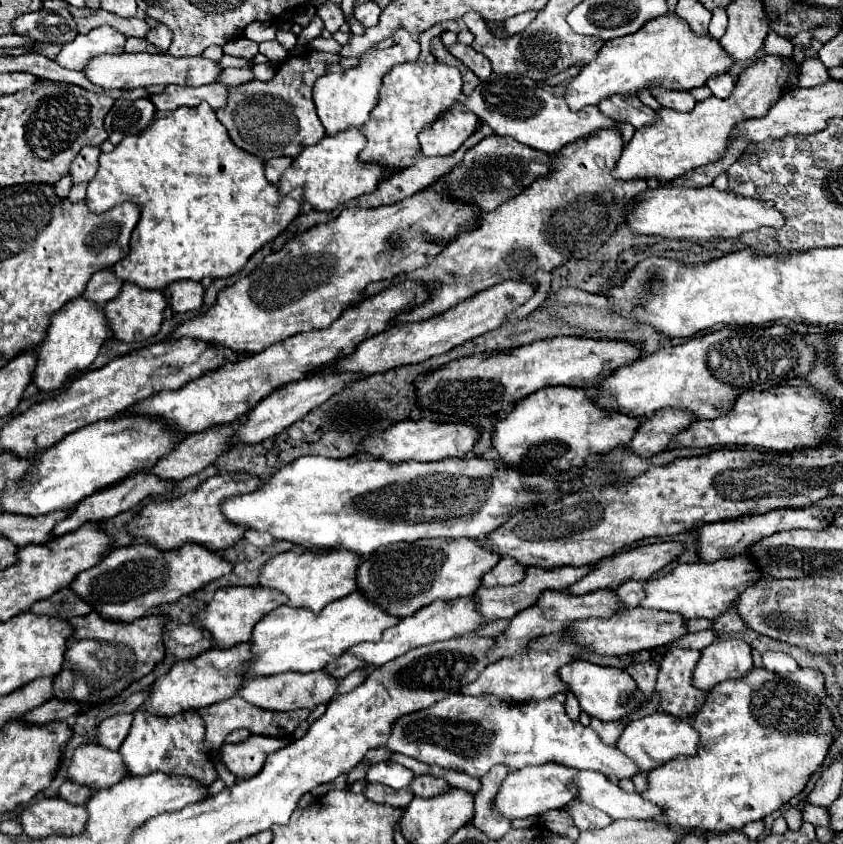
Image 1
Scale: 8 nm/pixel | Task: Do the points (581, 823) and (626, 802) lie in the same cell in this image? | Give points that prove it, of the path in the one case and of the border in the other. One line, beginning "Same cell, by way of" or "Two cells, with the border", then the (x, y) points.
Two cells, with the border (576, 800), (604, 811), (614, 820)

